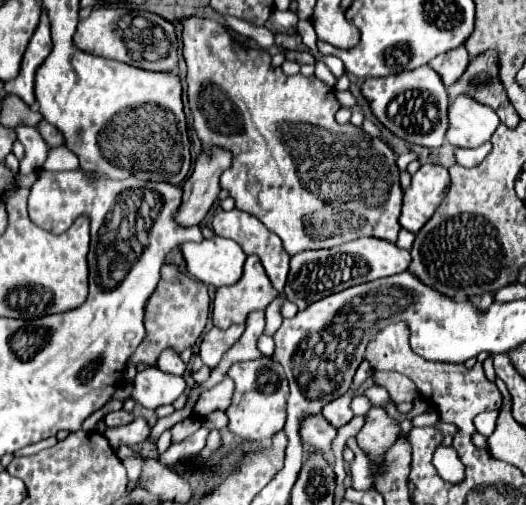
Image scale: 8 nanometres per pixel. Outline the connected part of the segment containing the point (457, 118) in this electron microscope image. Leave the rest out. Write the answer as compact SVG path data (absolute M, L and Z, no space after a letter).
M458 95L448 107L446 141L454 147L478 147L492 137L498 125L500 119L490 107L472 101L468 95Z

